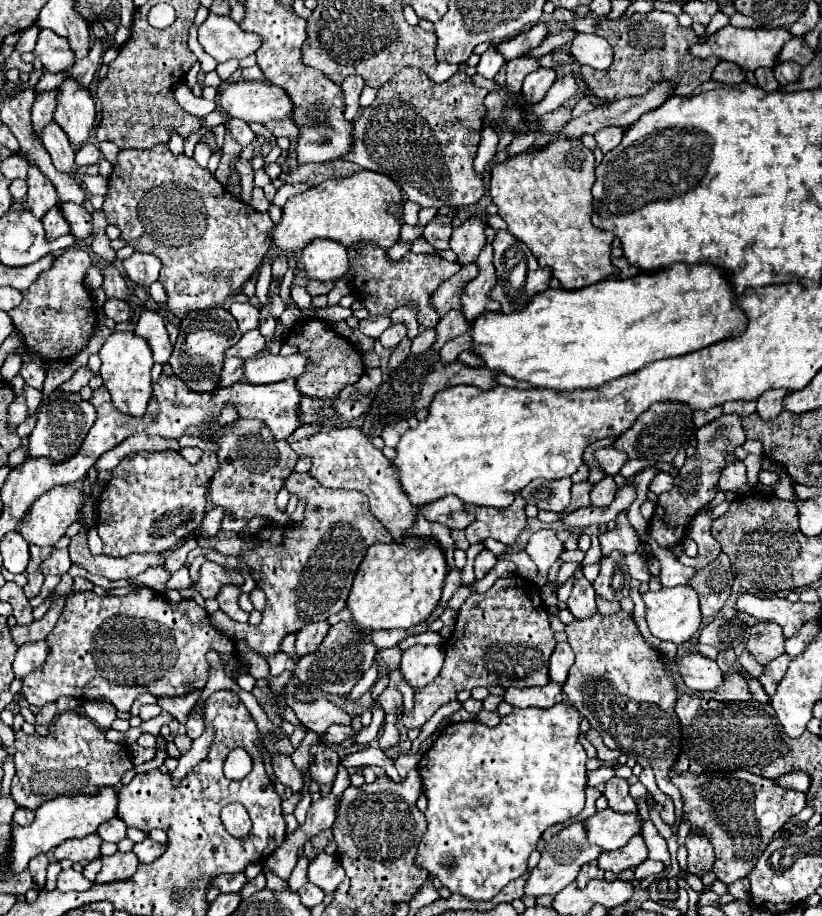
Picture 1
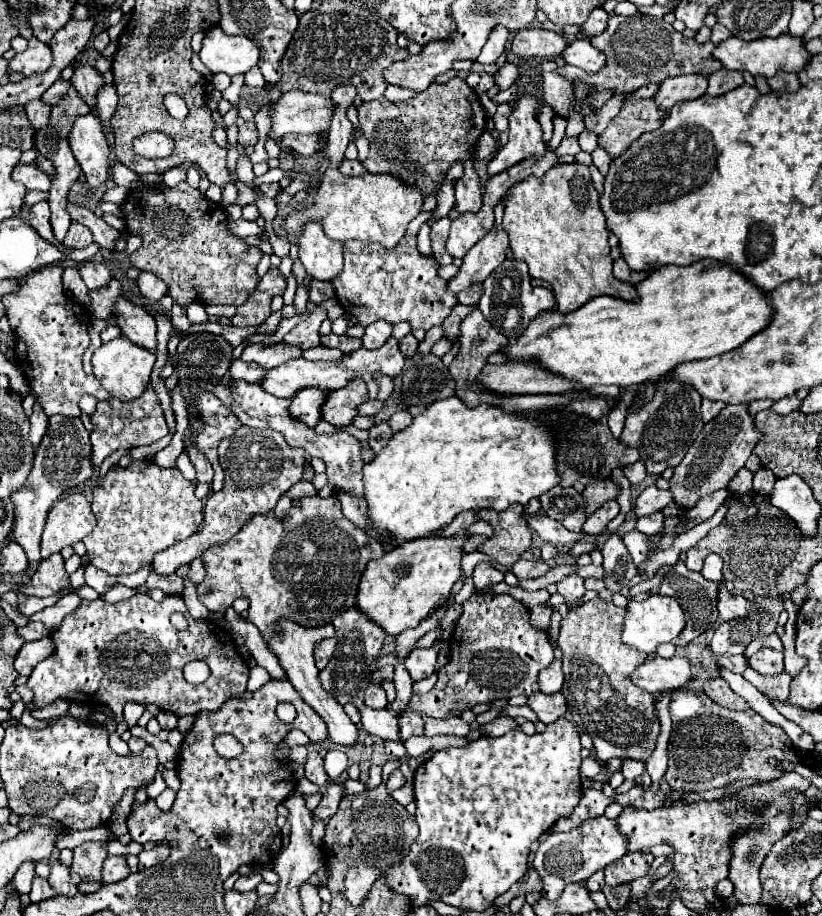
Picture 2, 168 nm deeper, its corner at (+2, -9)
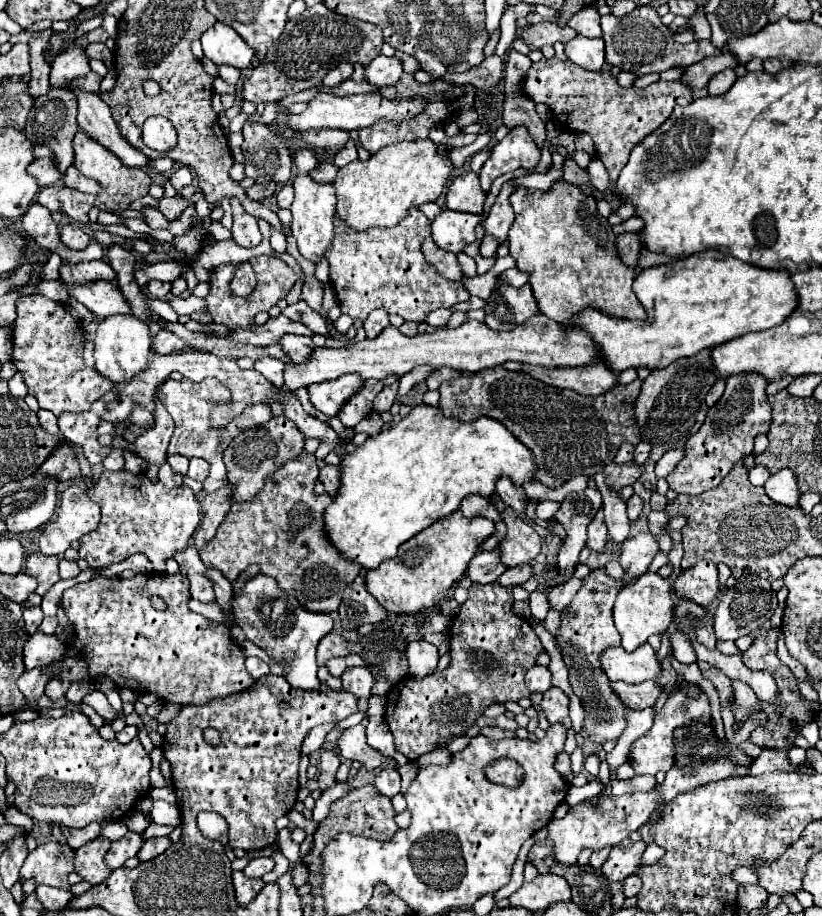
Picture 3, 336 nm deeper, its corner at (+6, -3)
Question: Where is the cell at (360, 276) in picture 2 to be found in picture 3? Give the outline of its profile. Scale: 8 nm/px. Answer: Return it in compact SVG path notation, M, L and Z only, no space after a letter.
M418 208L410 210L410 214L390 230L356 232L356 230L346 230L344 226L338 226L338 218L334 220L336 220L334 242L332 242L332 248L326 252L326 260L330 262L330 282L336 290L342 314L348 314L354 320L366 320L374 308L386 308L388 314L398 314L404 320L420 318L414 322L424 322L430 312L438 308L452 308L454 304L470 298L462 282L446 280L434 266L426 262L422 254L422 242L430 234L430 220Z

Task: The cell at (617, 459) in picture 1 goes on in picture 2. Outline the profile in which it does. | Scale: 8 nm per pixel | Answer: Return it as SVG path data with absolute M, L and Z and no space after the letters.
M638 460L638 462L630 464L630 466L626 466L626 468L624 468L624 474L626 474L626 478L630 480L630 484L636 486L636 484L640 484L640 482L646 478L646 466Z

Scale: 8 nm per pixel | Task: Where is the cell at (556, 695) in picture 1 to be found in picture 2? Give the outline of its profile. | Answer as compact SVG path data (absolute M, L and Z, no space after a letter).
M536 692L528 698L528 706L538 714L540 722L544 722L544 724L552 724L554 720L558 720L560 716L566 714L566 698L562 692L558 692L558 694Z

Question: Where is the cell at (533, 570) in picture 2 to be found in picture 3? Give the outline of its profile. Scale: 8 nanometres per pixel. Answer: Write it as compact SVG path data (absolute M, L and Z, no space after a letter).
M520 564L516 568L506 568L506 572L498 578L498 582L502 586L516 586L516 584L524 584L530 578L532 578L532 566Z

